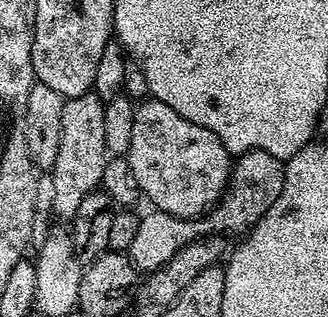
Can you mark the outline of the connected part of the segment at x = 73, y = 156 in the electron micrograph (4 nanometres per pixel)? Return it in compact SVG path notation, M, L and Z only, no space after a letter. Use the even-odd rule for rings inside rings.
M94 91L69 97L62 111L62 135L58 143L58 155L50 170L52 176L52 209L60 217L75 218L78 207L86 195L101 188L100 180L104 164L110 156L106 147L106 135L102 128L104 102Z

